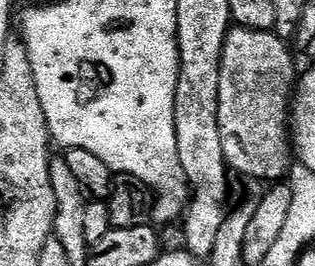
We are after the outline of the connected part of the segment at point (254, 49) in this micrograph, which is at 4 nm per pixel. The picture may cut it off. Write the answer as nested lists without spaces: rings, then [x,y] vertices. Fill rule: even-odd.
[[[241,27],[231,28],[230,34],[226,37],[224,43],[224,51],[220,59],[220,111],[218,118],[220,119],[220,144],[224,147],[224,155],[226,156],[227,166],[231,170],[234,169],[238,173],[243,173],[246,177],[255,177],[258,181],[270,181],[266,183],[278,183],[283,180],[282,177],[286,173],[286,168],[290,165],[290,157],[292,161],[292,98],[296,92],[296,73],[294,77],[294,57],[290,54],[291,46],[287,42],[279,39],[273,31],[256,31],[255,29],[243,29]]]

